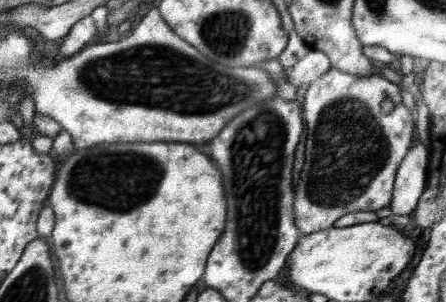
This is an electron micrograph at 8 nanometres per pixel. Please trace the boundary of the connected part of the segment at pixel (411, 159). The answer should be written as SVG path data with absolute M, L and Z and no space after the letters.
M419 143L409 149L396 172L389 208L392 215L408 215L415 211L424 193L428 177L430 149Z

